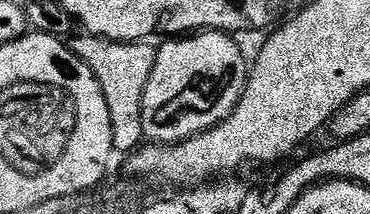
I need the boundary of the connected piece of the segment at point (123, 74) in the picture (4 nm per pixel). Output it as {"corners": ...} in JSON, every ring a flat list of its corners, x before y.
{"corners":[[79,35,70,41,72,54,98,79,102,95,106,95,106,107,110,107,112,148,117,154,131,155,141,148,145,140,142,131,142,99,146,95,146,83,150,83,150,71,154,71,157,46,144,41,111,41,105,37]]}

